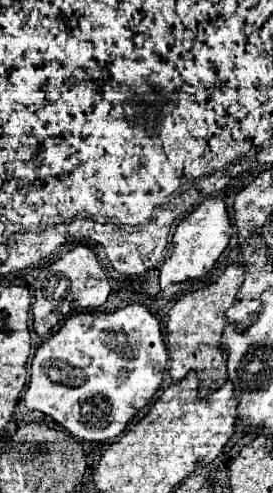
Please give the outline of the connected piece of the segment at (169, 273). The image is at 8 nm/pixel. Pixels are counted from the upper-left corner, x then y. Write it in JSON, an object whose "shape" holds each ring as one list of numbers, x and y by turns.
{"shape":[[205,199,189,217,185,217,173,235,173,249,169,259,165,259,161,273,159,273,159,285,165,289,171,283,183,283,187,279,199,279,203,277,217,257,223,253,231,239,231,221,227,215,227,207,223,199]]}

